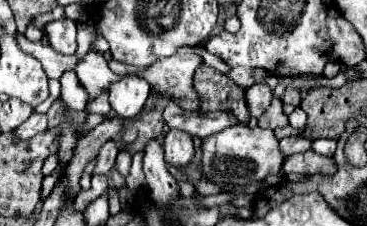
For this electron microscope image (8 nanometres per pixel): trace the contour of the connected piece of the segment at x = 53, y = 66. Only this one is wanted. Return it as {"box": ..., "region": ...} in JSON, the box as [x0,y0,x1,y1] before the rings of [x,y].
{"box":[17,35,79,79],"region":[[[17,35],[17,37],[21,37],[21,47],[25,49],[25,53],[33,53],[33,57],[41,61],[43,71],[47,73],[49,79],[59,79],[65,71],[75,69],[75,65],[79,61],[75,55],[53,53],[53,49],[49,49],[49,45],[43,45],[41,41],[39,43],[31,43],[23,35]]]}

